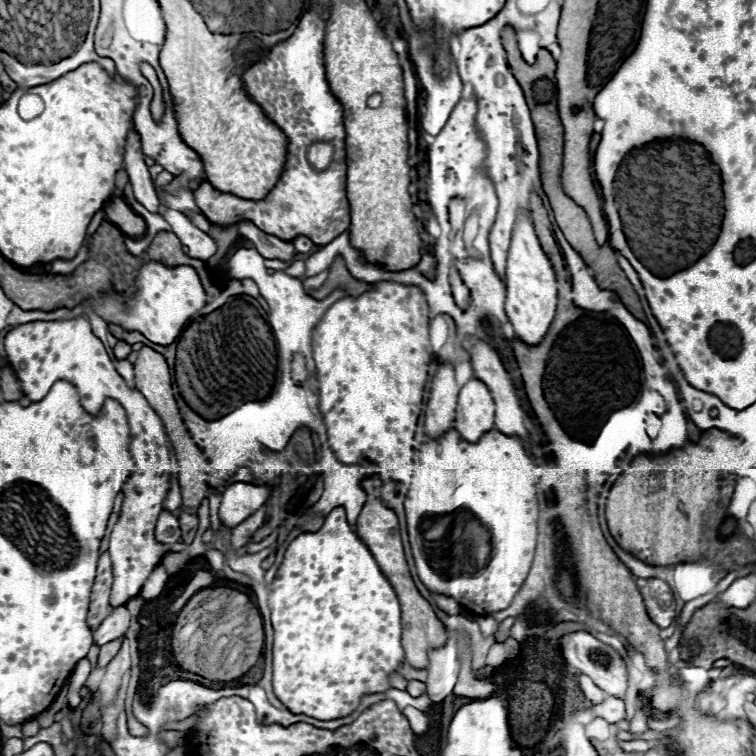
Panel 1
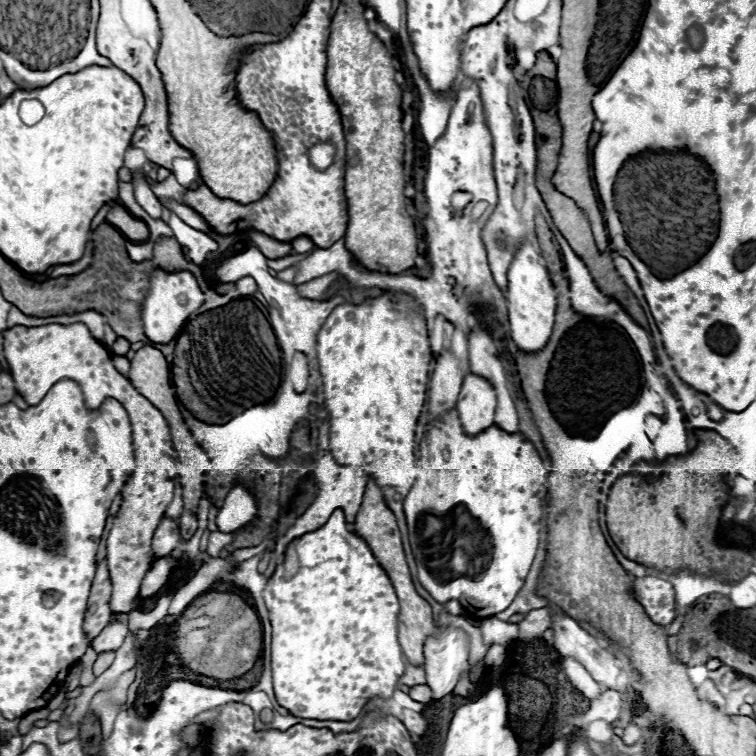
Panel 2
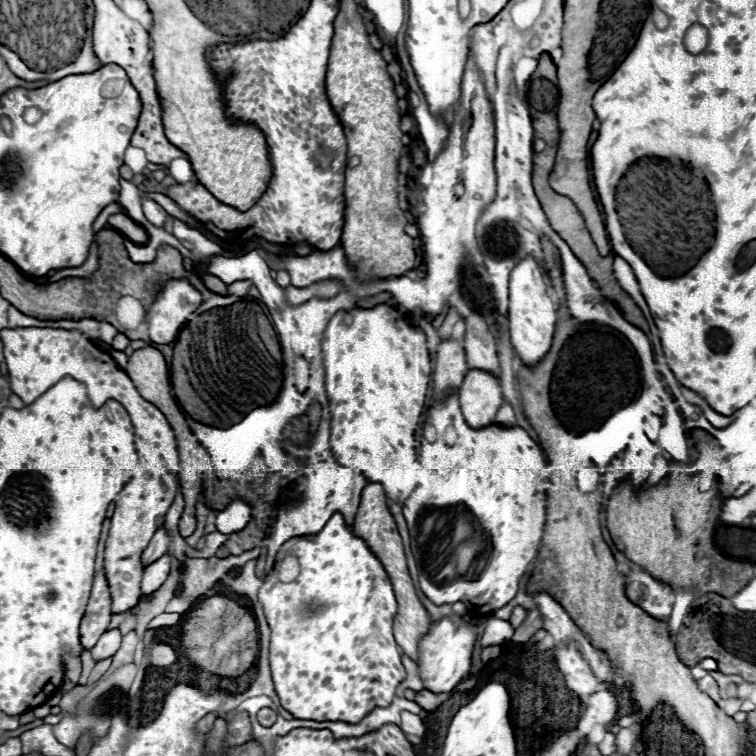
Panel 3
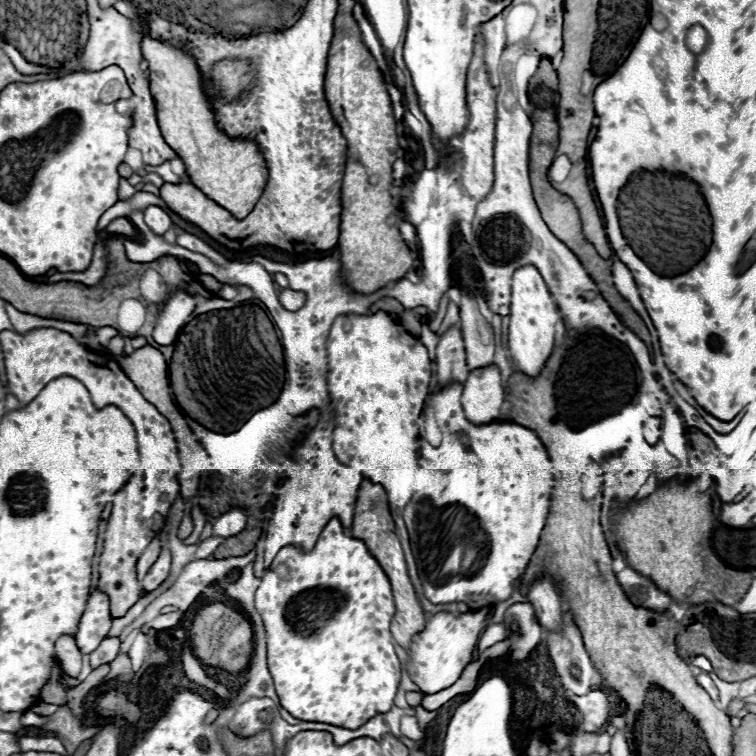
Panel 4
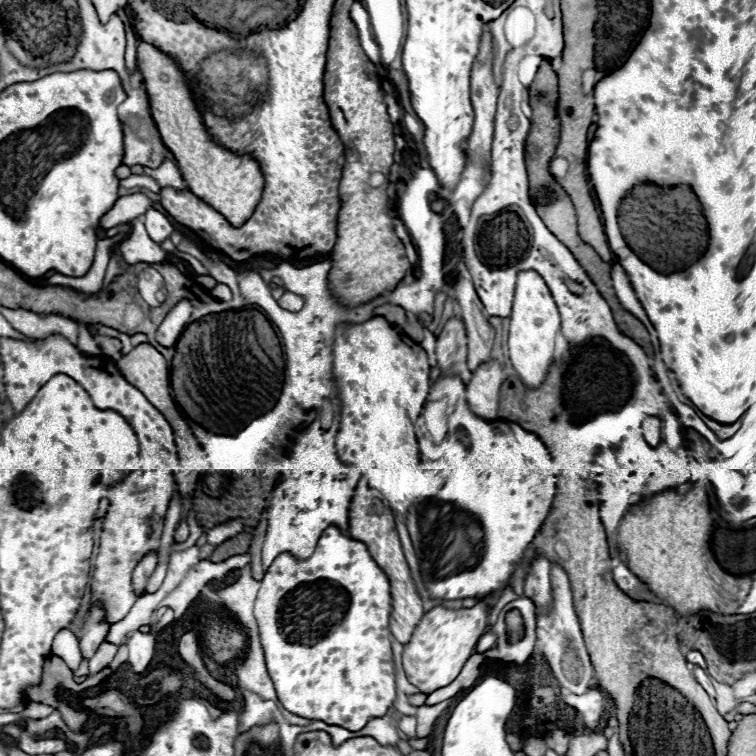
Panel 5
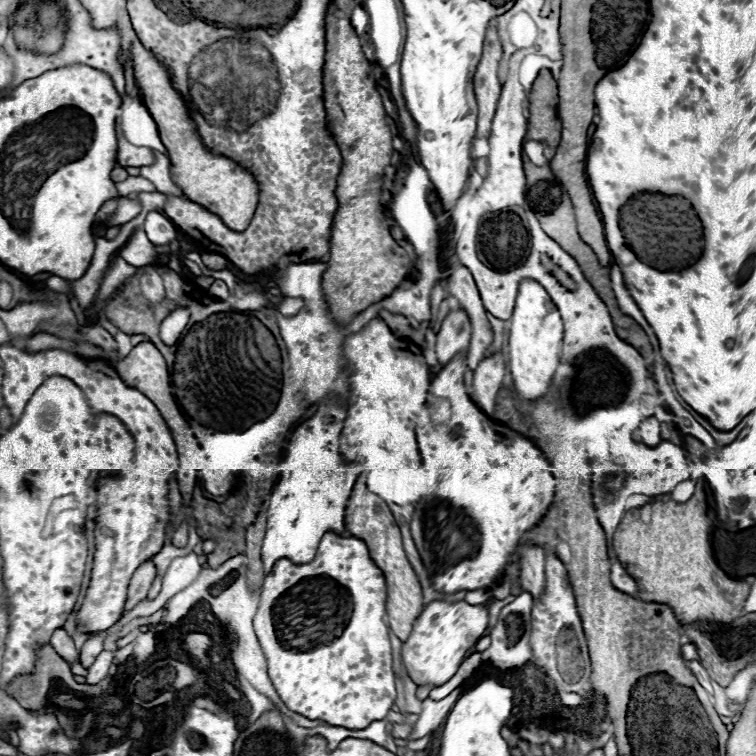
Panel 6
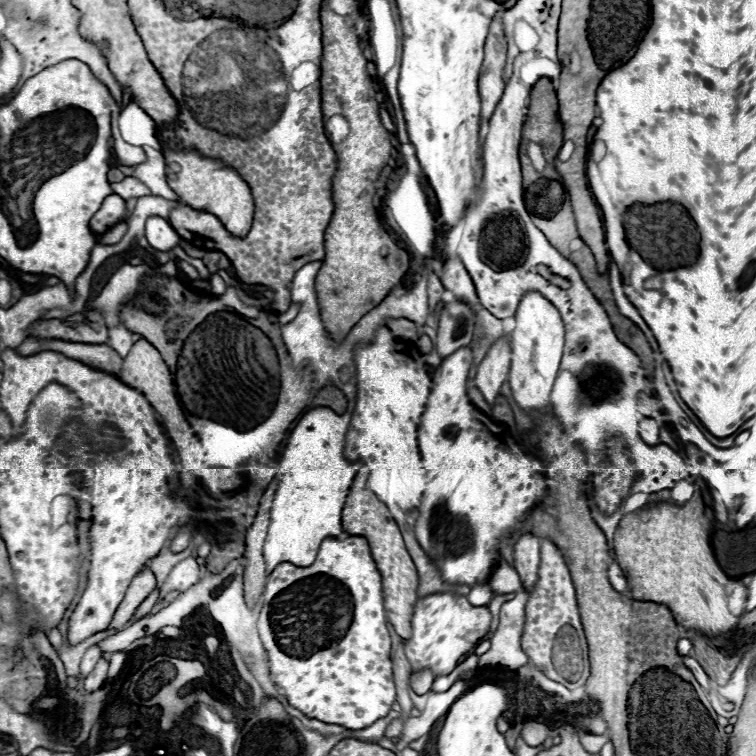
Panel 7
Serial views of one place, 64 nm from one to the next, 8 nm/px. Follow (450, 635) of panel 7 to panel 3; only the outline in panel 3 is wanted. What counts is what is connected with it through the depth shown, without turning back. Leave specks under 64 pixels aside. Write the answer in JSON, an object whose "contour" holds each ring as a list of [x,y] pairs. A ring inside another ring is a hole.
{"contour":[[[442,618],[442,620],[434,622],[430,626],[430,632],[418,644],[418,656],[420,656],[418,668],[420,668],[420,676],[424,680],[424,688],[432,690],[434,694],[454,690],[456,684],[468,676],[474,640],[476,640],[476,632],[474,632],[472,624],[456,626],[450,618]]]}

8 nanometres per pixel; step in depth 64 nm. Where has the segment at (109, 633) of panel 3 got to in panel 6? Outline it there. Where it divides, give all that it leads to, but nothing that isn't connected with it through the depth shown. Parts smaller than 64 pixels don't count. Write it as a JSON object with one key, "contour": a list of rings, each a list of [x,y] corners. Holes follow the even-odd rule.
{"contour":[[[104,648],[98,658],[94,660],[94,664],[88,668],[88,676],[86,676],[86,684],[98,684],[106,674],[108,674],[108,668],[112,664],[112,658],[114,658],[114,652]]]}

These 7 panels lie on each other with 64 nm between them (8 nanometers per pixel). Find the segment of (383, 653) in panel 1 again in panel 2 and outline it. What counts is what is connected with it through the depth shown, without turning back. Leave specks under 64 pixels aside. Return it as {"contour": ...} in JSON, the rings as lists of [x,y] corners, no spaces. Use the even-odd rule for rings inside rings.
{"contour":[[[334,510],[332,516],[328,518],[328,522],[322,528],[294,538],[292,546],[298,554],[298,566],[300,566],[296,576],[286,580],[284,570],[278,566],[278,570],[274,572],[274,576],[270,578],[270,582],[264,588],[264,602],[266,602],[266,608],[270,612],[270,622],[272,622],[272,676],[276,700],[278,700],[280,706],[290,710],[290,714],[300,716],[300,718],[352,720],[362,712],[362,706],[366,704],[366,700],[376,698],[376,696],[390,698],[398,680],[400,680],[400,676],[404,674],[404,662],[402,662],[404,656],[402,656],[402,650],[400,650],[400,644],[398,644],[398,598],[394,594],[394,588],[392,588],[386,572],[376,562],[368,544],[360,536],[356,536],[354,532],[348,530],[342,510]]]}

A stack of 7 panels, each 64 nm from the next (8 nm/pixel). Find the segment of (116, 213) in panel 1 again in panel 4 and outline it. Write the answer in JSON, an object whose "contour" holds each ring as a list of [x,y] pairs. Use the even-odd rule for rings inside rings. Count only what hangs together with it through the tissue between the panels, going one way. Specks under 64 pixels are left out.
{"contour":[[[128,218],[112,220],[106,230],[108,230],[108,234],[120,234],[120,236],[128,236],[128,238],[138,238],[138,230]]]}

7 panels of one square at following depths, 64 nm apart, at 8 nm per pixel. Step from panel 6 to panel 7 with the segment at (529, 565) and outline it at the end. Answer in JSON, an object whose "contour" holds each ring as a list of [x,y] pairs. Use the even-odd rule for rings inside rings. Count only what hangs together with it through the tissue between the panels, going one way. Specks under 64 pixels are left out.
{"contour":[[[522,534],[514,544],[514,566],[526,590],[538,582],[540,568],[540,540],[534,534]]]}

